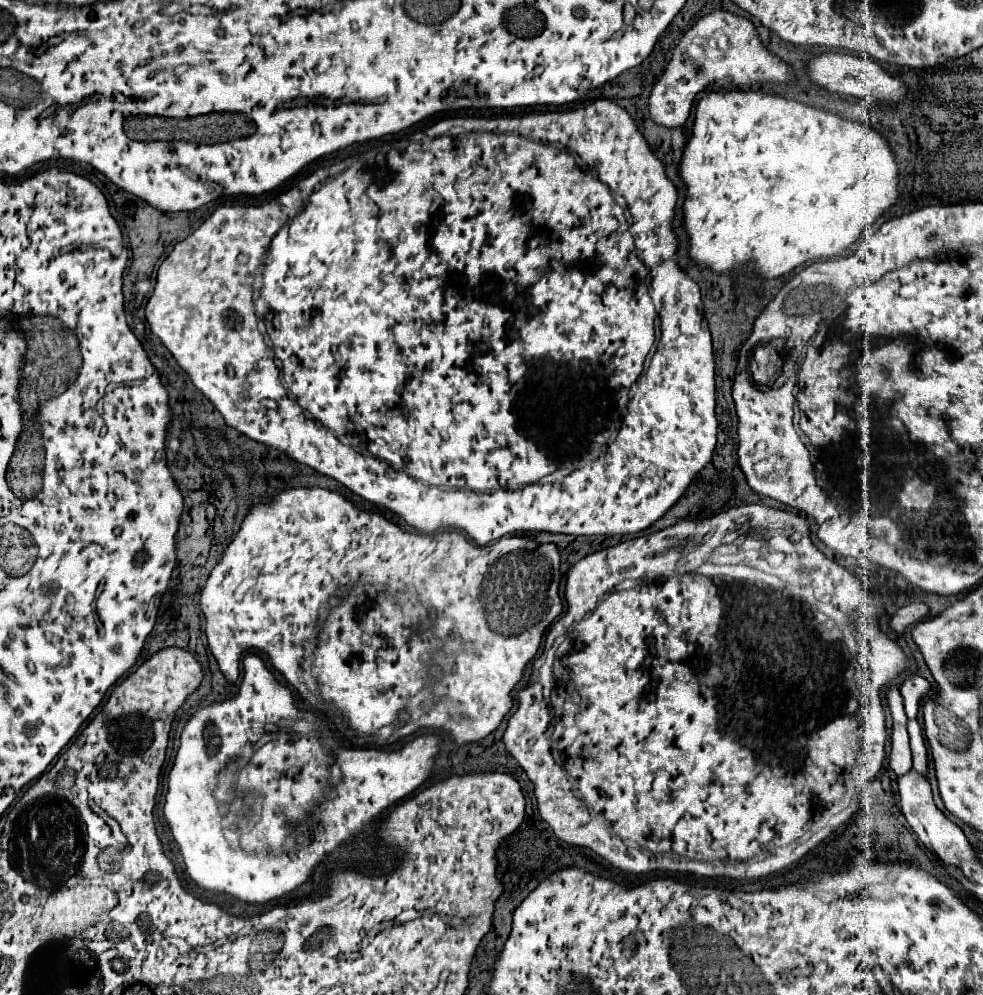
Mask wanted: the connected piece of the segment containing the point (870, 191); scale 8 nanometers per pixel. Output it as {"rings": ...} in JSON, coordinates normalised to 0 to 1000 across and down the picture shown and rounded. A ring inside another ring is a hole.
{"rings":[[[745,91],[745,93],[718,93],[708,110],[706,134],[698,144],[696,158],[692,164],[692,176],[698,184],[698,202],[696,202],[696,226],[702,236],[702,252],[700,256],[710,262],[714,268],[724,268],[726,272],[747,272],[753,268],[765,268],[773,278],[793,278],[808,268],[838,258],[855,258],[865,246],[877,236],[879,229],[886,227],[891,218],[895,218],[903,208],[907,208],[914,194],[914,164],[909,160],[907,150],[895,134],[881,130],[877,124],[855,120],[852,116],[834,112],[830,108],[822,108],[812,102],[802,102],[791,95],[767,93],[767,91]]]}

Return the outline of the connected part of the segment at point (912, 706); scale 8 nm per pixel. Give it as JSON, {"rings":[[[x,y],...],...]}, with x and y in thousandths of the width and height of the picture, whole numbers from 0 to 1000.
{"rings":[[[926,678],[916,688],[916,698],[920,703],[920,715],[924,723],[932,723],[936,705],[946,696],[946,686],[936,678]]]}

